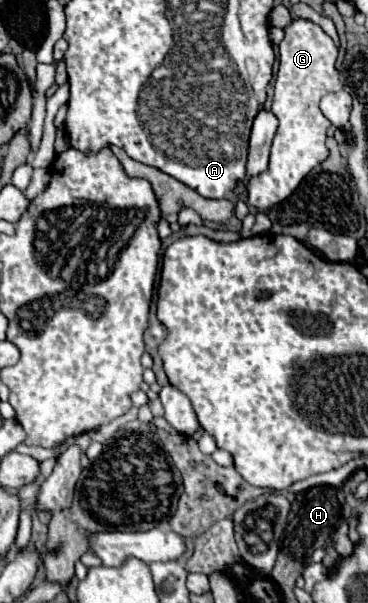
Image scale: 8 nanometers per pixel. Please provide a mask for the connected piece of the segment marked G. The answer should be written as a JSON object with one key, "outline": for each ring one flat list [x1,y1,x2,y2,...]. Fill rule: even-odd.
{"outline":[[300,18,294,20,284,32,286,36,280,42,280,68,274,84,272,114,278,118,278,132,272,144,270,166,248,184,248,204,258,210,268,210,286,200,302,178,326,160,328,148,324,140,330,120,320,112,318,102,324,94,342,90,338,70,334,68,338,48,332,38,318,24]]}

